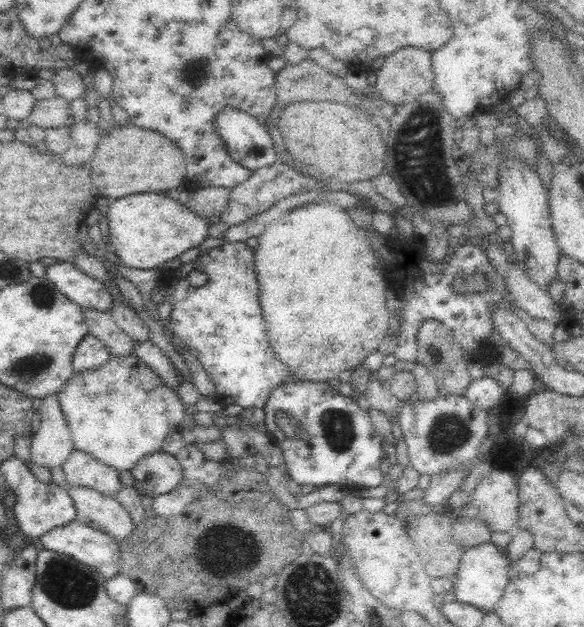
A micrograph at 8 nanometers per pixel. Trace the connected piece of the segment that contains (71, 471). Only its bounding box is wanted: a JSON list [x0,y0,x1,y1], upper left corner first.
[62,449,123,497]

